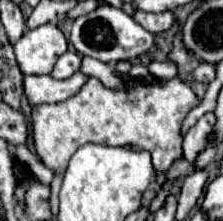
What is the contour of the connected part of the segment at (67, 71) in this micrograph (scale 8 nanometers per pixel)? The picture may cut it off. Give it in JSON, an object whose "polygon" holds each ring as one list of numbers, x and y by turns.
{"polygon":[[66,51,54,65,54,71,50,73,54,79,68,79,72,77,78,69,80,69,80,55,78,53,70,53]]}

